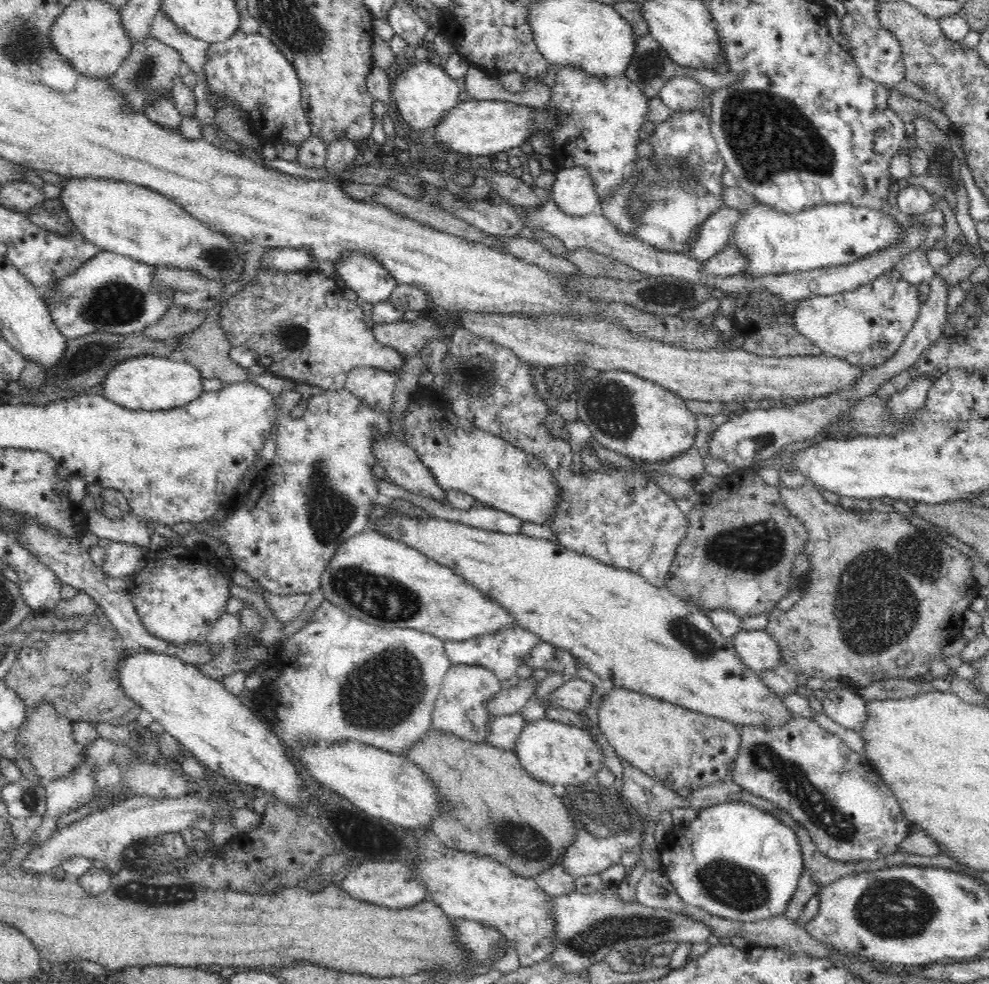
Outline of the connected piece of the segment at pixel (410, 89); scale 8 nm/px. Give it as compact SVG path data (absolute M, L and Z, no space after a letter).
M419 57L417 63L412 63L410 69L398 75L391 90L397 110L408 126L415 130L427 128L432 130L433 126L443 118L445 112L456 106L458 98L463 93L461 83L450 77L440 62L424 57Z

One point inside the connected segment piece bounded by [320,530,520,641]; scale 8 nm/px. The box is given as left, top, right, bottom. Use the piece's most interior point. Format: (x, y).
(384, 582)

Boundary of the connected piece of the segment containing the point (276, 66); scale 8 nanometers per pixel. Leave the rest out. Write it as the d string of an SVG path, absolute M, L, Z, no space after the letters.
M238 28L238 32L230 36L230 40L212 44L208 48L204 69L211 104L216 106L216 110L224 107L213 94L227 99L227 103L233 100L239 104L242 121L250 125L250 130L262 137L264 142L276 145L289 141L299 146L312 136L312 127L302 106L301 84L296 67L272 40L259 33L246 34L242 28Z

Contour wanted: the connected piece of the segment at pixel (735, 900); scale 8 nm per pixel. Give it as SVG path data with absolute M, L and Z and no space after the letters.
M741 802L702 808L689 826L665 836L660 854L662 871L686 904L740 922L784 915L805 867L796 831L771 813Z

